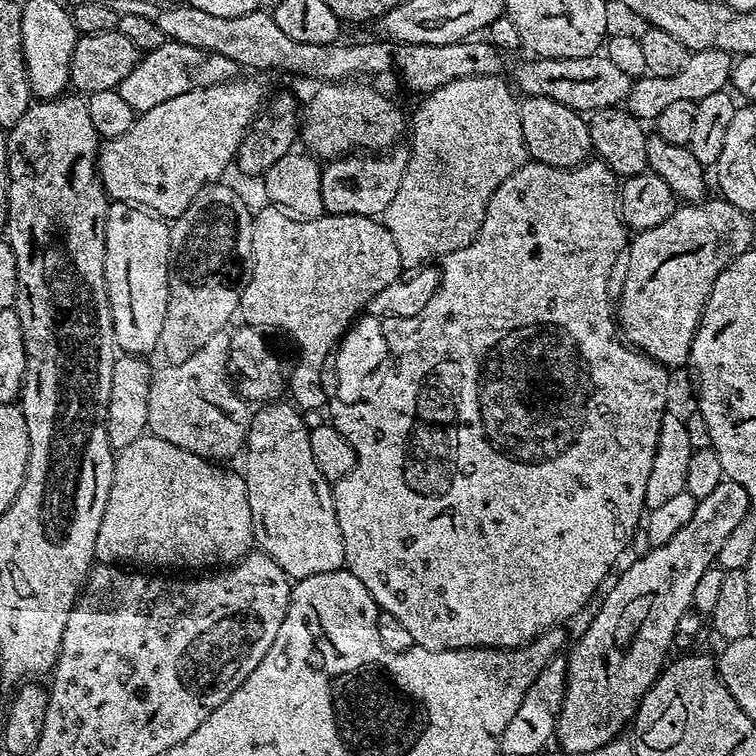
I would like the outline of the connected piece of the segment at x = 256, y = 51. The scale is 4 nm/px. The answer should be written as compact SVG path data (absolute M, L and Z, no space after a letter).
M181 4L160 11L154 19L168 40L223 54L242 68L280 70L314 78L316 82L342 82L351 79L350 76L386 72L395 64L402 70L403 79L416 80L416 84L424 84L424 80L428 80L428 44L399 44L387 38L358 44L337 42L322 46L294 42L279 29L271 13L262 8L234 18L221 18L206 14L197 7Z

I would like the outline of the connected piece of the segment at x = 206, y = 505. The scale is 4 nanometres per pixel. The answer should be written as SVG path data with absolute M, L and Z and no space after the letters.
M151 434L142 435L134 442L130 442L130 446L119 449L115 461L114 478L110 482L110 498L106 498L106 510L102 514L102 526L98 526L98 538L94 542L96 560L99 563L115 564L117 566L173 564L176 568L208 570L213 566L231 566L248 555L254 544L252 515L250 514L250 498L246 494L246 482L239 471L231 472L228 466L217 466L213 461L203 460L198 454L190 454L190 450L182 450L182 446L174 446L174 442L166 442L162 438Z

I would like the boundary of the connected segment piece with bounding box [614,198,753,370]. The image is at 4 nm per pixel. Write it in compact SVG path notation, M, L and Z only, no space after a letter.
M723 198L705 199L703 202L688 202L683 206L677 206L670 214L670 218L666 218L666 222L658 222L658 226L654 226L650 230L642 230L635 233L627 241L626 255L622 260L622 268L624 264L624 277L620 280L620 297L614 300L614 319L618 325L618 332L621 337L635 351L643 352L651 360L657 360L661 366L675 370L675 368L685 367L690 358L690 350L694 342L694 334L700 325L700 319L704 313L706 302L710 298L710 290L714 286L714 282L718 278L718 274L722 274L722 270L726 267L735 256L740 256L743 252L749 251L753 247L752 244L752 220L753 217L747 212L738 210L738 206L734 206L729 200Z

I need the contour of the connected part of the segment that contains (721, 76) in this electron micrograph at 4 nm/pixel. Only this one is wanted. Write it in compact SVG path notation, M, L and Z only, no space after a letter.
M702 50L689 55L686 66L678 70L673 76L650 76L643 75L633 83L626 99L627 111L631 112L641 122L654 122L666 106L674 102L686 102L687 100L701 100L709 94L725 91L732 79L732 66L734 56L731 52L722 50Z

